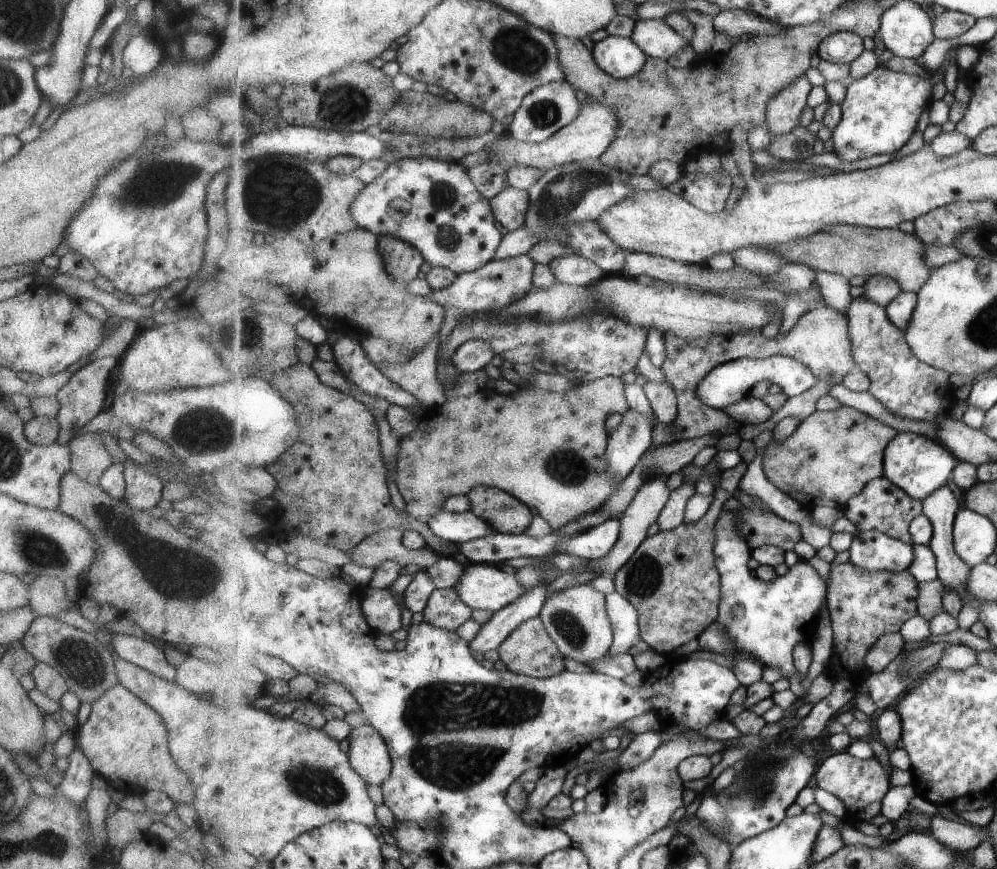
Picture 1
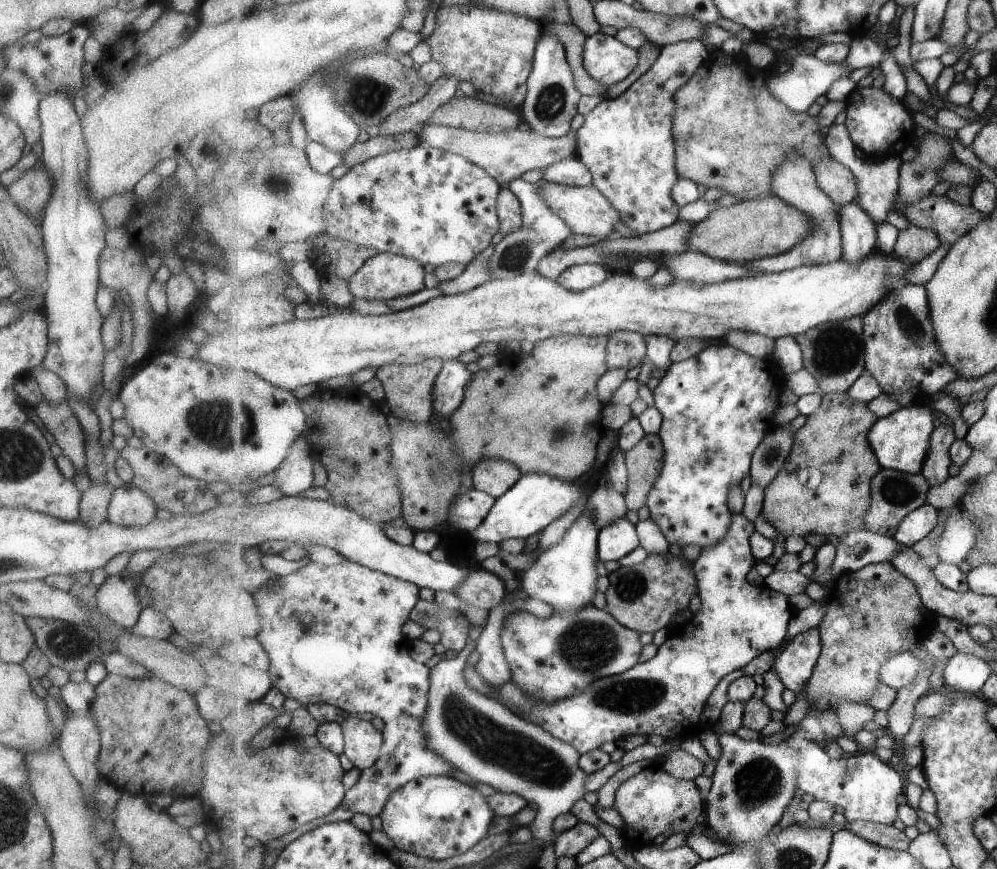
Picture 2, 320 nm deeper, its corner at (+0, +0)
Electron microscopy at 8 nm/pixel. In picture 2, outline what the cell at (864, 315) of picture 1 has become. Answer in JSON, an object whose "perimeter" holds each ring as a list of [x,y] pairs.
{"perimeter":[[[857,201],[839,206],[839,212],[844,242],[843,259],[853,264],[863,262],[871,253],[877,252],[876,222]]]}

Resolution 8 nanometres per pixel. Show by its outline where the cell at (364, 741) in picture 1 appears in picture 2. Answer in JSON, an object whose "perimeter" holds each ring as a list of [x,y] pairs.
{"perimeter":[[[352,715],[347,718],[344,726],[346,755],[355,767],[362,771],[373,766],[380,757],[384,745],[384,731],[378,729],[372,721]]]}

